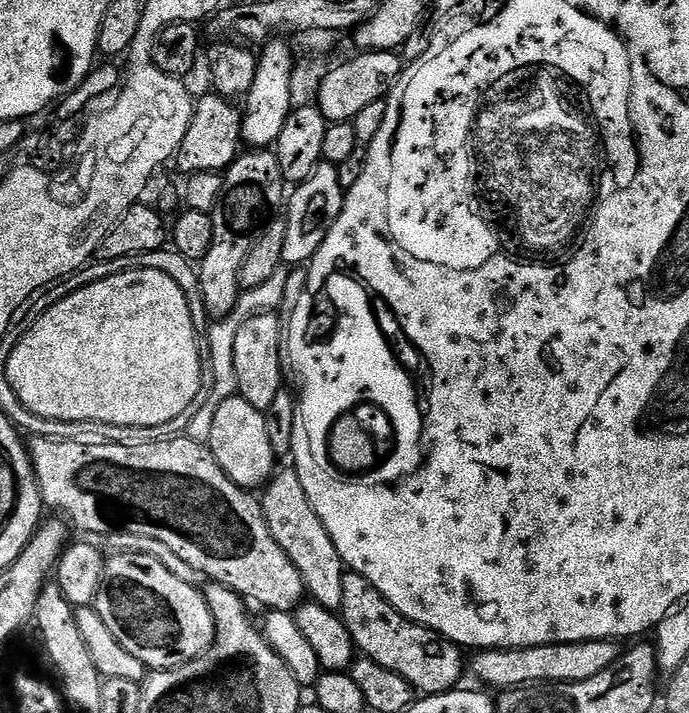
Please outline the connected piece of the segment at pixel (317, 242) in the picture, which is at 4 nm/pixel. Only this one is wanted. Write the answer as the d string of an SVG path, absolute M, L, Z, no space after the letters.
M320 163L308 180L295 185L296 192L286 200L286 242L282 245L282 258L288 266L307 265L316 256L316 251L326 242L326 234L342 214L346 189L336 173L337 165Z

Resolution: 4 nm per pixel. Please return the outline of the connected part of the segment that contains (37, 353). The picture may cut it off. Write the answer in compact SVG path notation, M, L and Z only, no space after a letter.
M131 268L128 271L116 273L113 276L101 276L92 284L84 285L69 296L62 297L60 301L46 309L44 313L33 322L32 328L14 346L14 354L10 354L8 363L8 377L14 394L34 414L38 414L44 420L61 420L62 422L94 422L113 424L123 428L148 428L162 426L170 422L170 418L178 418L190 402L194 402L194 394L198 394L200 385L200 359L198 350L200 341L195 330L191 316L191 306L188 304L187 296L179 288L178 282L174 282L170 275L164 274L162 270L152 268Z

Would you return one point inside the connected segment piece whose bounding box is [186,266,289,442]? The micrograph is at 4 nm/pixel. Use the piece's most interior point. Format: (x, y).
(221, 334)

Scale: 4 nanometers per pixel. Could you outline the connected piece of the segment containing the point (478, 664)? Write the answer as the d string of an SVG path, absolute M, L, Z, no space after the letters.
M583 640L577 644L547 644L533 648L510 648L507 650L480 650L471 657L470 672L489 689L507 690L522 688L525 684L569 684L586 682L594 674L616 663L622 651L615 640Z

